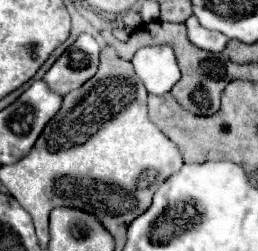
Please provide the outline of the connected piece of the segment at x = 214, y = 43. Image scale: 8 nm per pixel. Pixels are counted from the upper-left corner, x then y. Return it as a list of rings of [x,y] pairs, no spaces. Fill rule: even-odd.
[[[190,16],[186,20],[186,26],[188,26],[188,38],[192,40],[192,44],[196,44],[198,48],[204,48],[208,52],[222,52],[228,44],[228,38],[220,32],[214,32],[214,30],[208,30],[204,28],[196,16]]]

